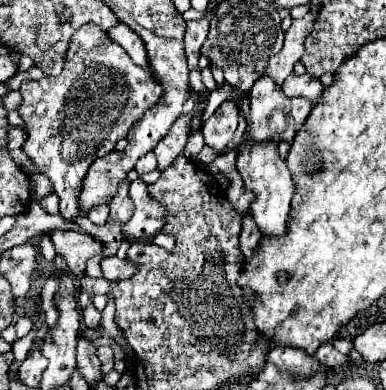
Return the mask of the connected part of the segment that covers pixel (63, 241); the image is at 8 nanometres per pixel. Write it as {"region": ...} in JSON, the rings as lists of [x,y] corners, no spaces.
{"region":[[[53,231],[51,239],[55,251],[67,259],[67,267],[75,277],[81,277],[85,273],[85,261],[101,255],[101,243],[97,243],[97,239],[93,239],[89,233]]]}

